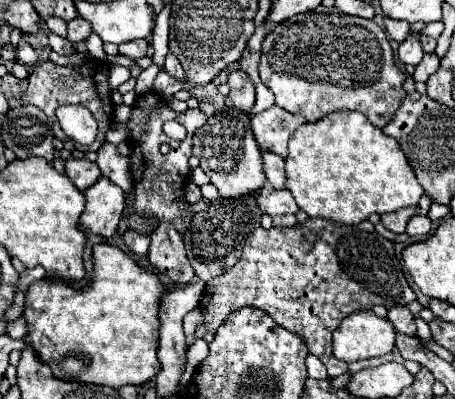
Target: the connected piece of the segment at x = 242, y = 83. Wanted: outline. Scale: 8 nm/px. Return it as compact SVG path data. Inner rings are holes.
M236 70L228 76L228 86L230 86L230 98L234 106L242 112L250 112L254 106L254 84L248 78L244 70Z

